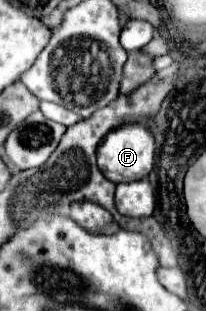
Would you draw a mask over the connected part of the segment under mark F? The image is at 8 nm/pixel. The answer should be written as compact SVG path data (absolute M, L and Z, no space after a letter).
M128 124L112 130L108 136L98 146L98 168L106 174L108 180L114 184L118 182L132 182L140 180L150 174L154 168L154 152L156 152L156 142L152 132L144 124Z

